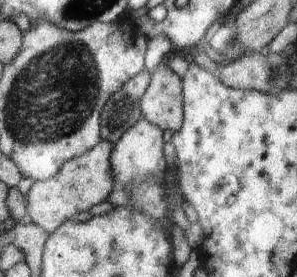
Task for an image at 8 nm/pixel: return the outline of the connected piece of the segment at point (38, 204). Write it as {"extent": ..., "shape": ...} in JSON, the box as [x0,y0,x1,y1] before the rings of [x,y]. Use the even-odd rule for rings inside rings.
{"extent":[25,141,114,234],"shape":[[[109,141],[97,143],[91,151],[83,153],[81,157],[67,161],[59,177],[51,177],[47,181],[34,181],[29,191],[25,194],[25,217],[33,225],[39,225],[48,234],[54,233],[67,221],[72,220],[83,211],[89,211],[97,203],[105,203],[107,195],[113,192],[113,171],[111,171],[110,156],[114,149]],[[71,163],[71,165],[69,165]]]}

